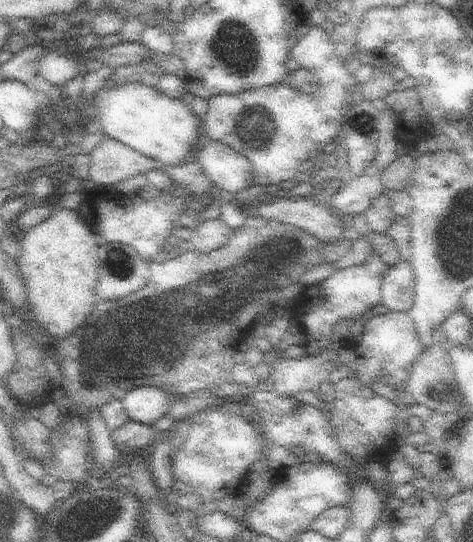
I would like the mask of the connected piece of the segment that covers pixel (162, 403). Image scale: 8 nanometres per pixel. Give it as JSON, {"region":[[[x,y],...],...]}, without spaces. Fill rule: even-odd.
{"region":[[[144,384],[140,388],[130,390],[124,396],[122,404],[124,404],[124,410],[126,410],[130,422],[140,422],[140,424],[154,428],[158,418],[170,414],[174,402],[164,390]]]}

